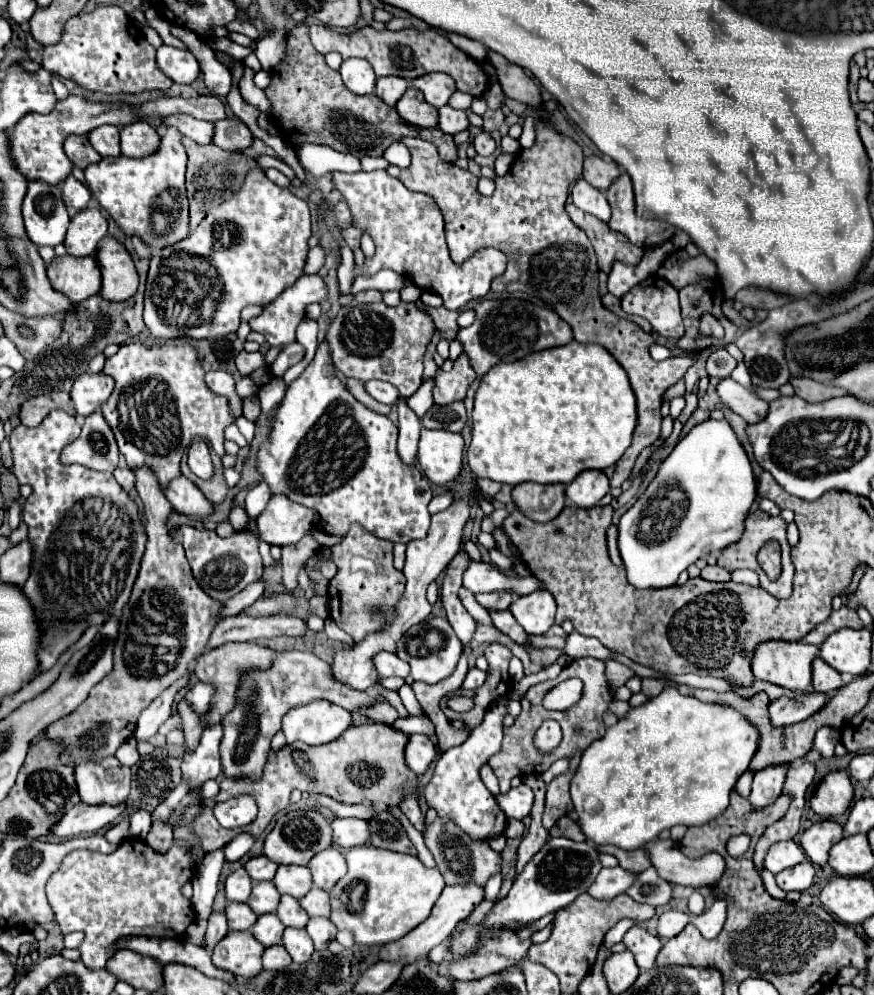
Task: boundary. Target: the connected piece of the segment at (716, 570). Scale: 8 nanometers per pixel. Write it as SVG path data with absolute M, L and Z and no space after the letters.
M705 566L701 570L701 576L711 582L727 582L729 580L729 572L723 570L721 566Z

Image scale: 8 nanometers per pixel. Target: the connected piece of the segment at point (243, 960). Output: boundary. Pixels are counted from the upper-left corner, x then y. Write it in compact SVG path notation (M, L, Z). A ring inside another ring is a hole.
M227 932L215 950L213 950L213 964L217 968L229 970L235 976L253 978L261 972L261 954L265 946L257 942L257 938L247 932Z

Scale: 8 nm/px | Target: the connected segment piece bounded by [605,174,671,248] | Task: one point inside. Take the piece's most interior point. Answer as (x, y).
(620, 194)

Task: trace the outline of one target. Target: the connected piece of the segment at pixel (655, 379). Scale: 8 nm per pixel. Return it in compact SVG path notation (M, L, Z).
M539 118L535 122L535 132L537 132L535 144L531 148L527 148L527 150L519 150L515 162L511 164L511 170L503 178L497 178L495 196L489 196L489 198L479 194L477 178L471 176L469 170L461 170L455 164L443 162L439 158L435 146L431 142L425 142L425 140L419 140L419 138L401 138L399 140L411 152L411 166L409 168L389 166L387 174L393 176L393 178L399 178L407 188L417 190L417 192L425 192L425 194L435 198L437 206L443 210L443 216L445 216L445 222L447 222L447 244L449 244L449 250L451 250L451 258L457 264L465 262L473 252L479 252L483 248L497 248L497 250L505 252L507 254L507 270L491 282L491 290L493 292L503 292L503 290L507 290L507 286L511 282L517 282L517 280L523 282L523 284L533 286L535 294L543 302L547 302L565 322L571 324L573 336L575 336L577 342L601 344L623 366L623 370L627 372L629 382L633 386L635 400L637 400L637 426L635 426L635 432L633 432L631 446L625 450L621 460L615 464L615 474L611 478L611 486L617 488L631 474L631 468L633 468L639 452L659 438L661 396L669 386L673 386L675 382L679 382L683 378L683 374L691 366L691 358L689 356L675 356L675 358L667 358L663 362L653 360L649 356L649 346L653 344L653 338L647 332L643 332L635 322L629 322L629 320L623 320L623 318L615 318L615 314L607 312L601 306L599 294L597 294L597 288L599 288L597 272L599 272L599 268L597 268L597 262L595 262L595 252L593 252L591 240L587 238L587 234L579 226L575 226L569 220L569 216L565 212L565 200L569 196L569 186L571 186L573 180L577 180L581 176L583 150L575 140L571 140L569 136L563 136L561 132L557 132L557 128L555 128L555 124L551 120Z

